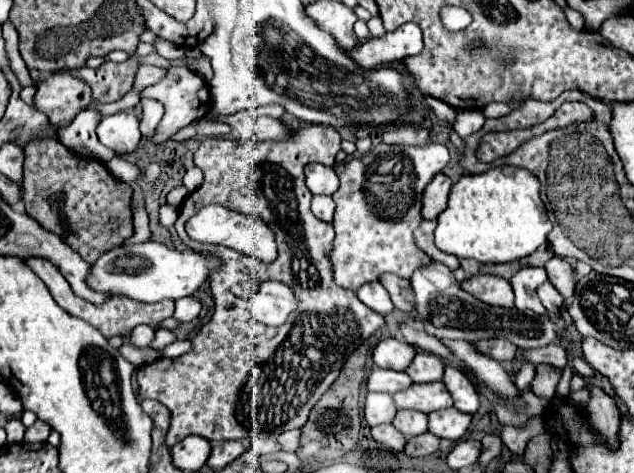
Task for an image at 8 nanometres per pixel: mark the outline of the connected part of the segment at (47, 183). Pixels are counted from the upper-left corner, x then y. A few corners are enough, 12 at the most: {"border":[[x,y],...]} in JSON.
{"border":[[58,135],[24,145],[26,213],[86,263],[134,235],[132,187]]}

